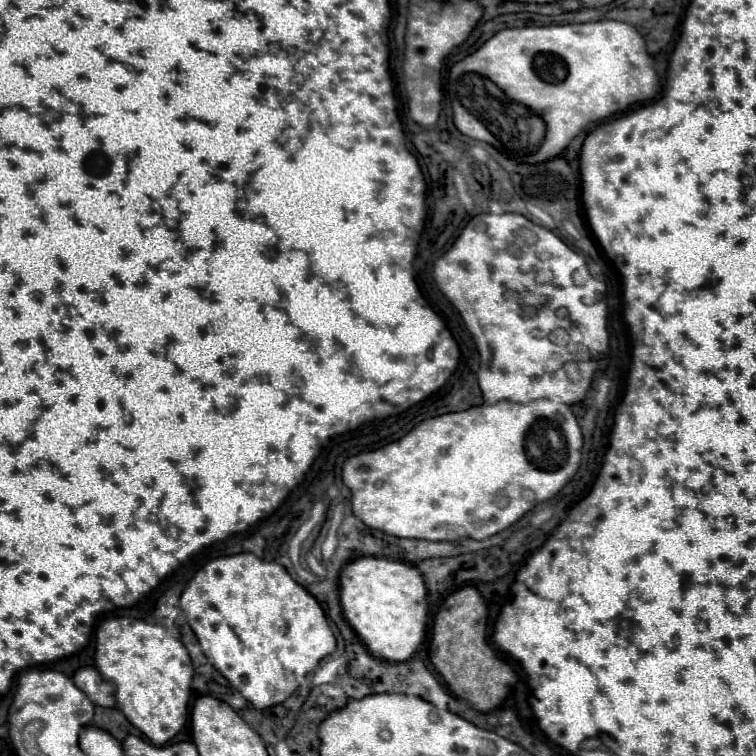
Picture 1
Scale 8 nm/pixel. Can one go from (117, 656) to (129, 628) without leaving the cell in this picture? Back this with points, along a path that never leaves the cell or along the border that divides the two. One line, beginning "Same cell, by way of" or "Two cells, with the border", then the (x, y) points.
Same cell, by way of (115, 656), (110, 649), (116, 645)

